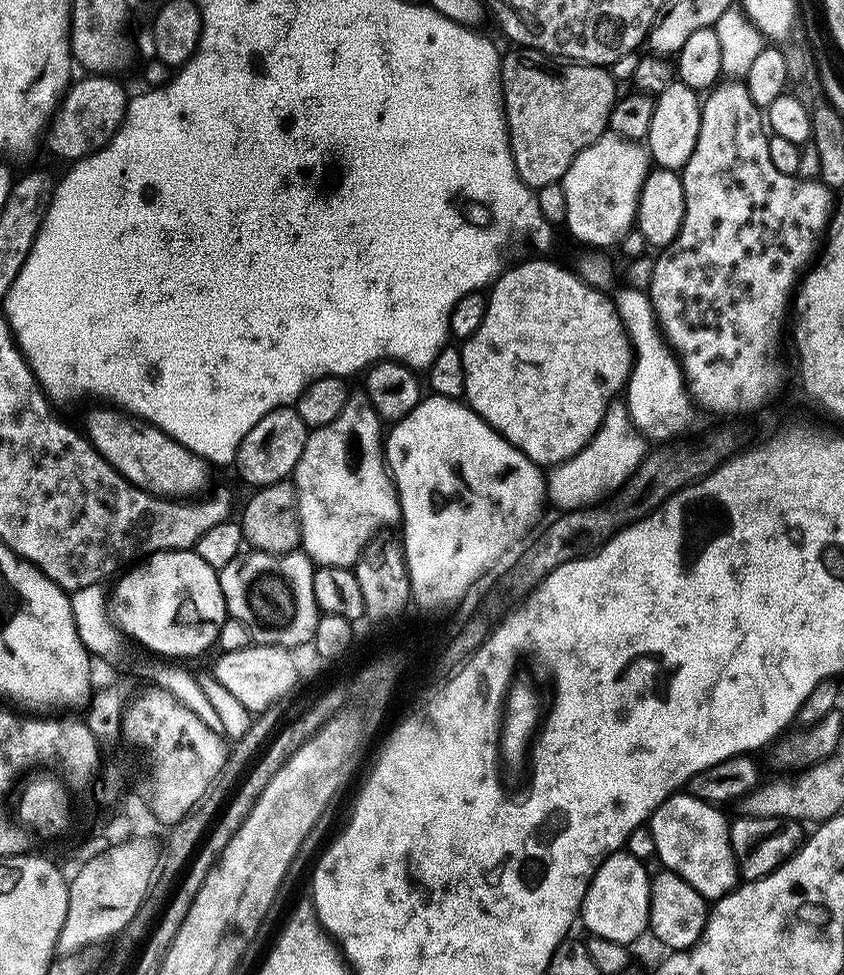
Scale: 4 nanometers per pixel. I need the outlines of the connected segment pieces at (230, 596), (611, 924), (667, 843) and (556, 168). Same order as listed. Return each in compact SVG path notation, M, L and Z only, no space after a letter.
M300 550L288 552L285 556L245 551L236 556L234 562L230 562L230 566L221 568L218 572L227 615L247 626L251 639L255 643L276 644L279 648L293 650L299 649L299 644L311 645L316 634L316 624L321 618L314 598L313 571L312 561Z
M621 850L618 852L613 852L611 856L605 858L605 860L600 863L596 868L596 873L592 875L591 880L588 882L588 889L586 890L586 894L584 895L584 904L580 907L580 916L582 917L582 924L584 920L584 924L589 928L589 933L592 936L597 936L598 938L606 938L610 942L614 942L615 944L623 944L625 946L631 945L631 940L636 940L639 938L643 932L646 932L648 928L648 911L650 910L650 892L649 892L649 883L650 883L650 872L647 872L645 861L639 860L638 858L634 858L630 855L627 850Z
M677 794L668 797L663 804L659 804L650 817L650 827L656 847L655 859L661 860L664 863L661 865L667 871L676 872L683 880L690 882L690 886L694 886L694 890L698 890L698 894L702 894L709 902L722 899L738 886L738 869L728 833L730 820L719 810L721 809L715 803L708 803L689 794Z
M513 47L513 52L504 52L500 61L500 86L504 89L504 117L508 123L508 147L512 150L514 158L514 166L518 170L518 174L522 178L522 182L526 182L529 188L538 190L542 186L550 186L563 181L566 170L570 166L570 162L577 156L586 146L593 144L595 140L599 140L601 136L609 131L608 119L612 113L612 107L616 105L618 99L618 91L616 92L616 80L611 76L607 67L599 64L581 64L579 62L561 63L561 68L540 68L541 53L529 47Z

